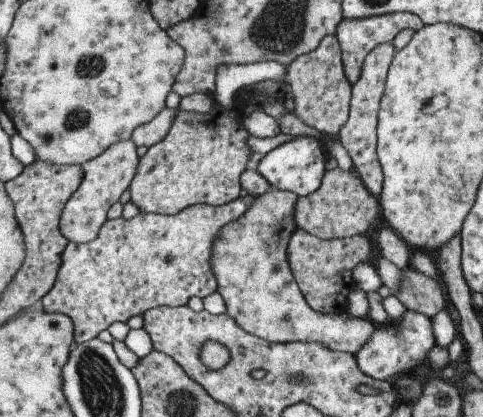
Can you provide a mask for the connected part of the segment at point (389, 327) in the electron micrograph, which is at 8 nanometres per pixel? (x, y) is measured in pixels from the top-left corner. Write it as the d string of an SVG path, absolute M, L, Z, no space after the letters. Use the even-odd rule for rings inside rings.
M406 309L396 322L376 326L370 338L353 355L358 368L366 376L385 381L422 365L434 345L432 319L421 312Z

